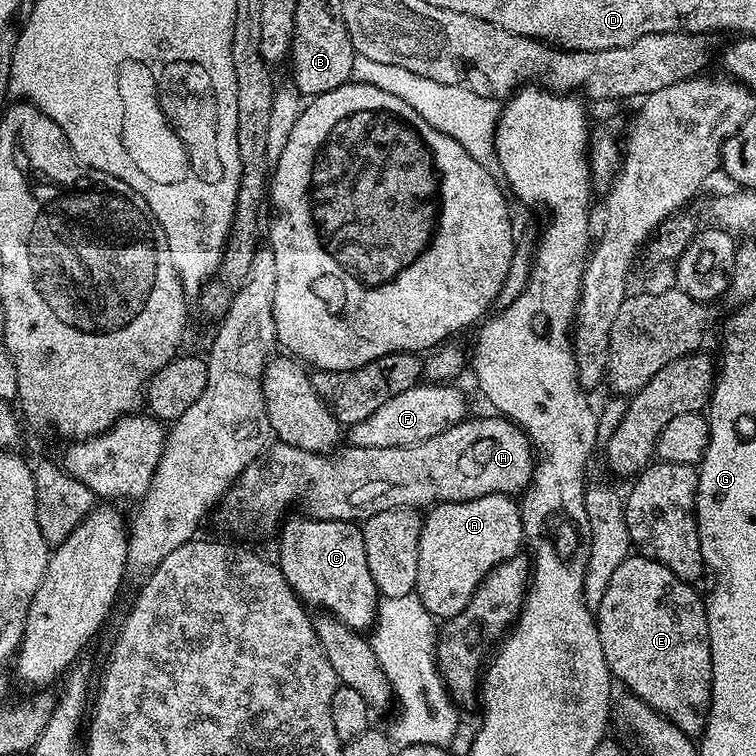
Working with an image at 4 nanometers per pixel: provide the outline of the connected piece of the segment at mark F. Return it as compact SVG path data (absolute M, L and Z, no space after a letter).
M421 382L402 394L394 394L366 422L351 425L346 432L346 440L354 448L389 448L390 446L410 446L426 442L426 438L442 434L455 424L461 424L469 415L468 400L464 392L452 382Z

